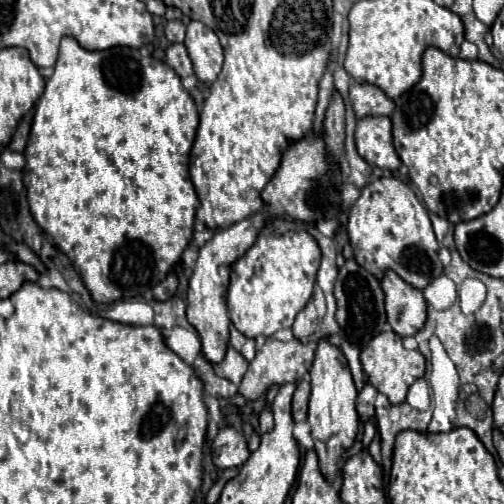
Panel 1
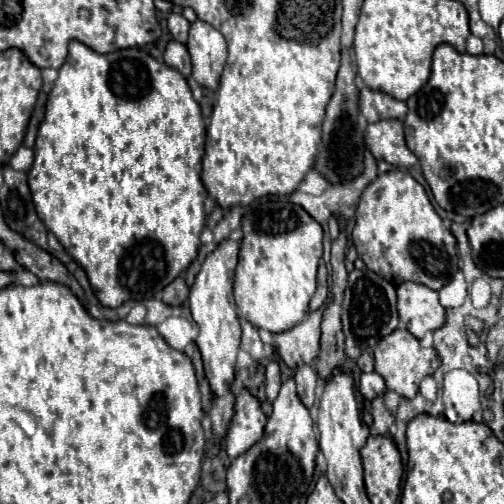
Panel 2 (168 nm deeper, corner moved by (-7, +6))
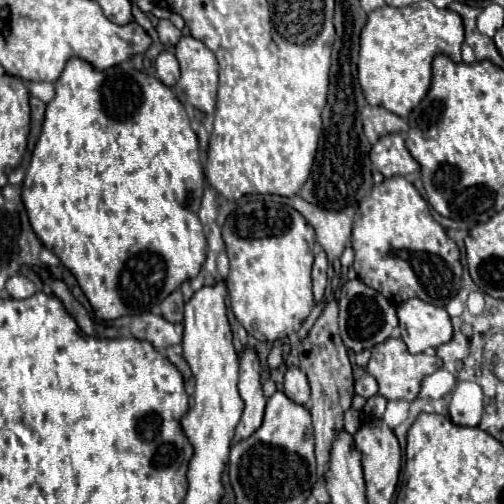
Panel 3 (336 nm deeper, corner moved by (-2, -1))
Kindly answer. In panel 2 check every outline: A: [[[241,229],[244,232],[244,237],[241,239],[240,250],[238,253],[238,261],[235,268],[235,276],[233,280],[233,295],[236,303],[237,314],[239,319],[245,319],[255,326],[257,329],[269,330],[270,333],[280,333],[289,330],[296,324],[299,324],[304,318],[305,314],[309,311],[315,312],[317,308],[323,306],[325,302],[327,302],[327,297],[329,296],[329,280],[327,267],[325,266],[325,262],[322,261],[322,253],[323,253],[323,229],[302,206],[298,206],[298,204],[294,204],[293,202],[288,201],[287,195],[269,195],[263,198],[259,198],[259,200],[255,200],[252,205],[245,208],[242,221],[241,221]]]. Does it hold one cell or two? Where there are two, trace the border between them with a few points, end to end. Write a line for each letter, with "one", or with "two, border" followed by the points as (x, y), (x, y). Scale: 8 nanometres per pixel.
A: two, border (321, 259), (316, 271), (316, 287), (308, 303), (309, 310)

